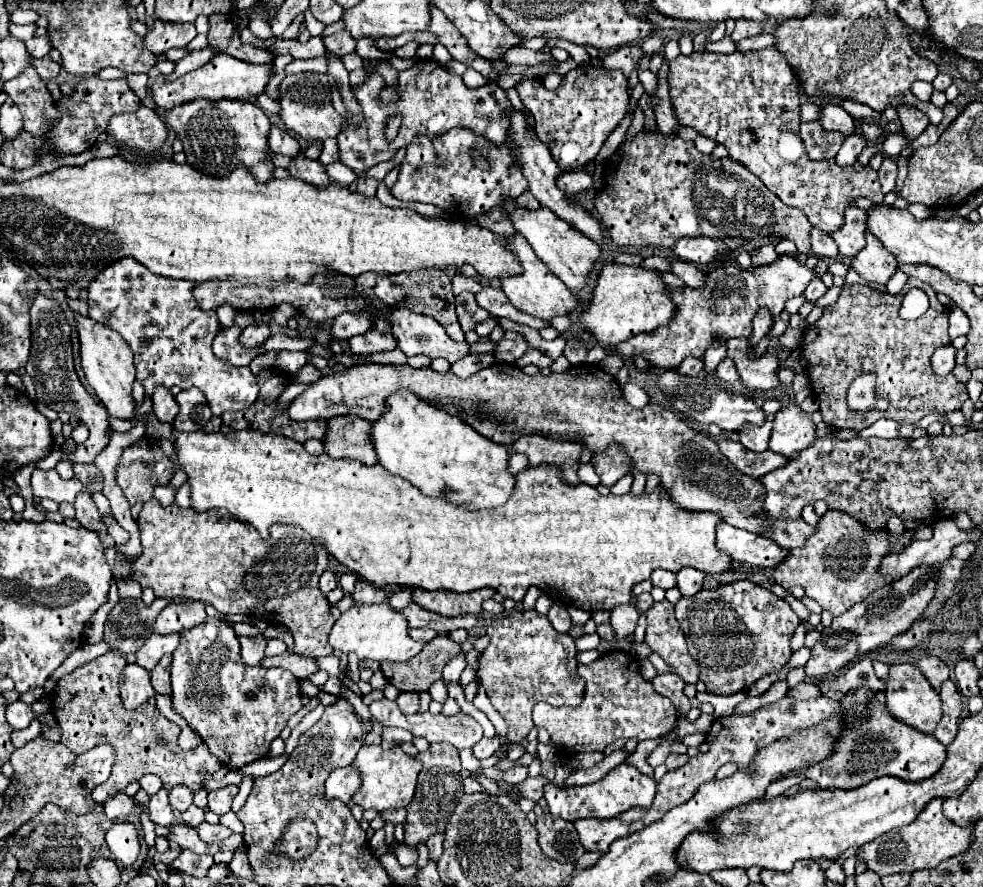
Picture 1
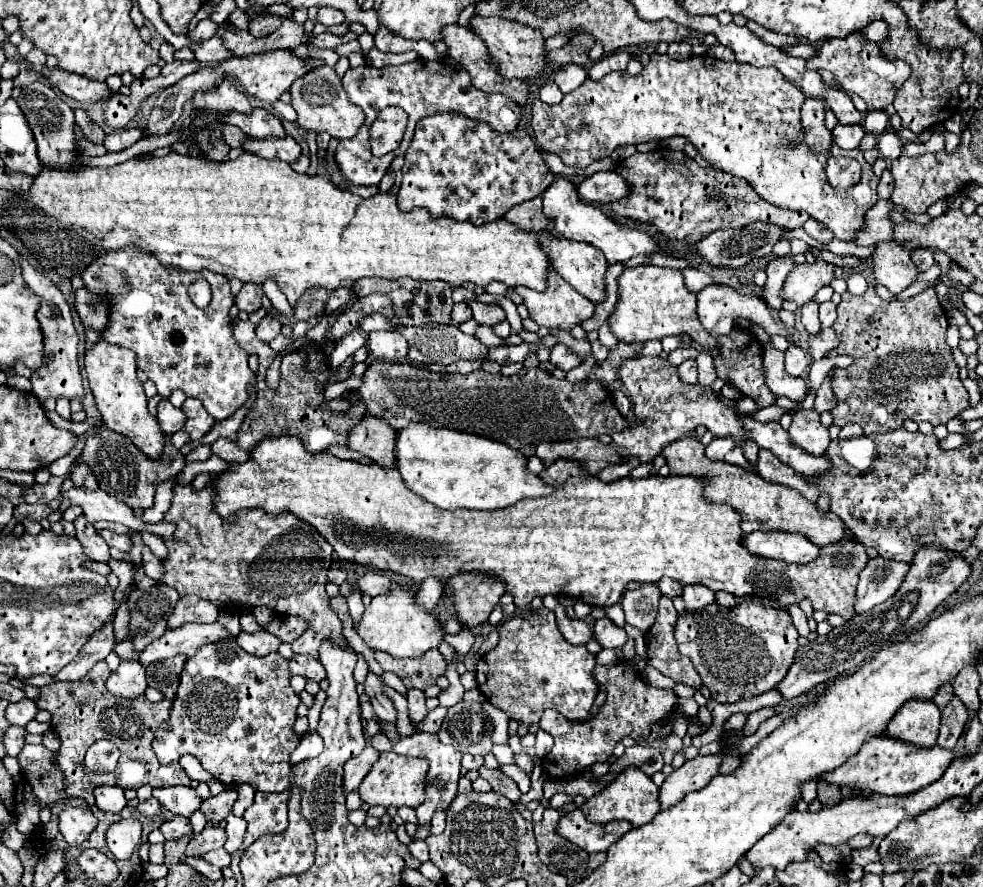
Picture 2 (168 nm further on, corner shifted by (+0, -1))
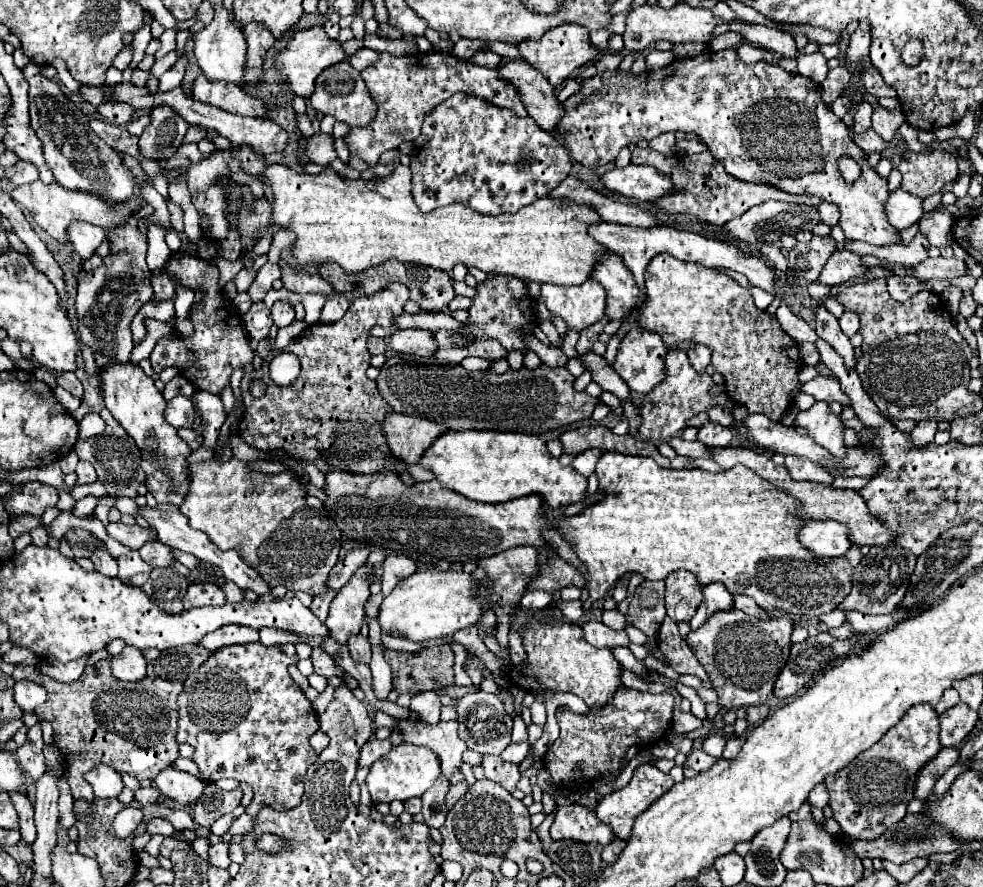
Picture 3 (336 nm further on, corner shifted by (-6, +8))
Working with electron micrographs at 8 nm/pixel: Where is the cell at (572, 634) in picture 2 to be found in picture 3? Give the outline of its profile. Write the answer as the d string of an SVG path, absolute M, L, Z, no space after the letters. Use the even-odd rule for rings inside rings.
M584 622L582 624L582 632L584 632L584 640L598 646L598 648L614 648L614 646L628 646L628 636L626 632L614 632L610 628L606 628L606 624L602 622Z

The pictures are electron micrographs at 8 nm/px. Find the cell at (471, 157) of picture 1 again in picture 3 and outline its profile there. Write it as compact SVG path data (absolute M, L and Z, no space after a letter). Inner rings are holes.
M458 92L424 118L422 134L412 144L409 166L412 168L412 196L422 212L460 202L478 214L514 214L522 206L546 196L550 188L556 188L570 174L572 158L564 144L542 130L530 116L518 118L506 108L494 108L486 104L486 100Z

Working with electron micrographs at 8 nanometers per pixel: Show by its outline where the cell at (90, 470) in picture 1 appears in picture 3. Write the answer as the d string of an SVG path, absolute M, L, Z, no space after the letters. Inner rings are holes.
M78 462L78 468L76 468L76 474L78 474L78 484L92 484L98 480L94 468L88 464L88 462Z

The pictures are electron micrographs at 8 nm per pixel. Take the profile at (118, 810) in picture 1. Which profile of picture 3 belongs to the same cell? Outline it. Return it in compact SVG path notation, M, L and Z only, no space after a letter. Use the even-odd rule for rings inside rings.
M102 764L98 768L92 768L86 774L86 780L92 784L96 798L118 798L118 794L124 790L122 776Z

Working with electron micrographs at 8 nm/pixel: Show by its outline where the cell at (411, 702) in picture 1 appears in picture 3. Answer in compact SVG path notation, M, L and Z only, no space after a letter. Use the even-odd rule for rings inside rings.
M428 690L428 692L418 692L414 698L412 698L412 704L410 708L426 722L430 724L438 724L440 722L440 698L436 696L436 692Z

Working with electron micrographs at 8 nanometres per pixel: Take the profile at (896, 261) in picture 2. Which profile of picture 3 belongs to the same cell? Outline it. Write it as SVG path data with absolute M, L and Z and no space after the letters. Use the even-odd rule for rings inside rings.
M928 258L916 266L910 266L910 274L918 280L952 280L956 276L962 276L966 270L966 264L956 258Z

